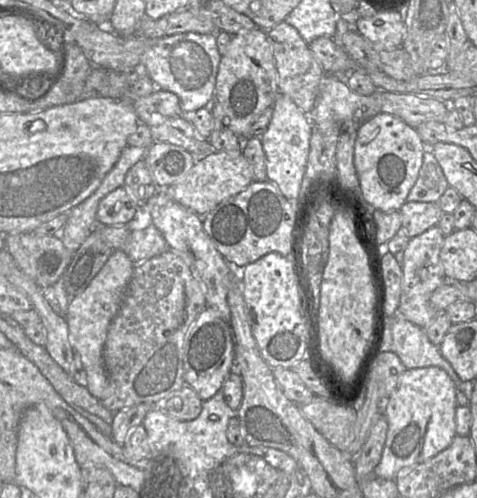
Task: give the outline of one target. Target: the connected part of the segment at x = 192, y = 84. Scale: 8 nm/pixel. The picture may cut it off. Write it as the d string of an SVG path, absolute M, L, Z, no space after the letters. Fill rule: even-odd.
M179 33L157 39L143 54L141 70L159 90L175 94L183 112L189 116L201 108L206 108L214 100L221 57L214 34Z

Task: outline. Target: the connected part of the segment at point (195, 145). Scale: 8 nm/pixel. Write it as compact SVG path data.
M187 116L168 118L150 127L155 142L165 142L179 146L197 159L201 159L216 150L199 136Z

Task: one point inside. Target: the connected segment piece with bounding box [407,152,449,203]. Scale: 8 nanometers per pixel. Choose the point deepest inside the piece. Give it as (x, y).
(431, 183)

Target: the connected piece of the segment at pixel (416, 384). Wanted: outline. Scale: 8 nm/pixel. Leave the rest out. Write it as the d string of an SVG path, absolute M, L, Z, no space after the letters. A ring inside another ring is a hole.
M437 366L406 369L386 404L387 438L373 476L394 479L402 468L418 465L446 449L457 435L457 406L456 385L444 369Z

